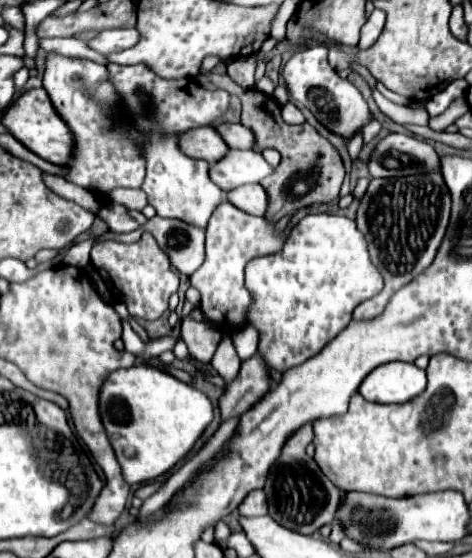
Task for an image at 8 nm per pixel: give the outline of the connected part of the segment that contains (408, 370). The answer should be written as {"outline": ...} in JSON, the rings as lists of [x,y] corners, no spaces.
{"outline":[[[387,363],[363,379],[359,393],[367,401],[375,403],[407,403],[417,397],[427,385],[425,371],[415,367],[415,363]]]}

